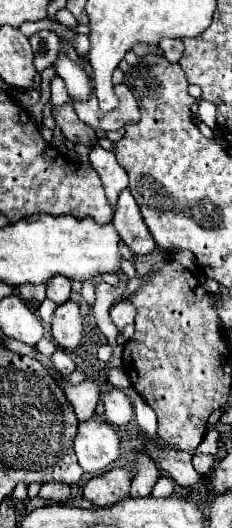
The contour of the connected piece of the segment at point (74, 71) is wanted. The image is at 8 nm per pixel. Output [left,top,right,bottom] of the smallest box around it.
[54,45,92,101]

